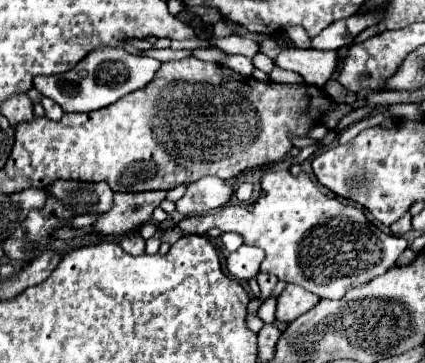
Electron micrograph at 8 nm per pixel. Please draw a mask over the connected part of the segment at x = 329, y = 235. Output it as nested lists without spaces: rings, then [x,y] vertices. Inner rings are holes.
[[[288,169],[280,171],[264,171],[262,179],[262,197],[249,208],[226,205],[216,213],[208,213],[202,217],[188,217],[178,223],[184,233],[206,235],[208,229],[218,227],[220,231],[236,231],[244,237],[246,245],[256,245],[266,251],[266,259],[260,267],[262,273],[272,273],[286,283],[296,283],[310,293],[326,299],[342,299],[346,291],[372,281],[378,275],[384,275],[390,267],[396,265],[398,255],[408,247],[404,237],[394,237],[382,233],[376,225],[372,225],[366,215],[352,205],[342,205],[338,199],[330,199],[318,191],[312,179],[306,173],[292,175]]]

